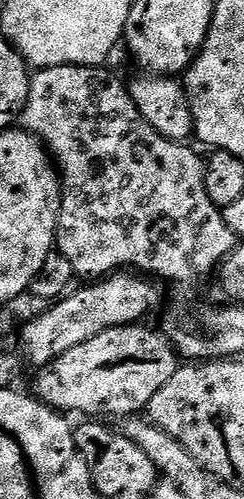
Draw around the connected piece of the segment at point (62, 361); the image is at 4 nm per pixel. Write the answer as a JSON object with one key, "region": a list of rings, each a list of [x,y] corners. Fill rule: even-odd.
{"region":[[[140,323],[103,330],[83,346],[74,346],[44,365],[37,376],[35,395],[43,404],[62,414],[82,412],[85,418],[133,418],[148,409],[151,398],[175,374],[179,353],[168,335],[141,328]]]}

